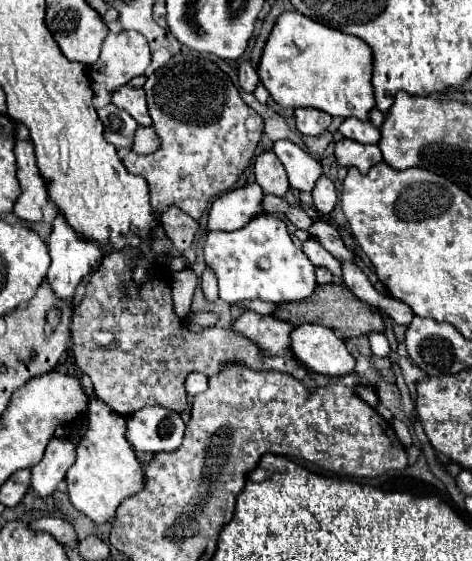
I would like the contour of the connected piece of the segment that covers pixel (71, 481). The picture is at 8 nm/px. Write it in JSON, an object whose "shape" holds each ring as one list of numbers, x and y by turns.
{"shape":[[93,397,87,407,87,417,87,433,77,443,77,459,67,471,67,491,77,511,87,515,95,525,103,525,115,517,117,507,125,499,143,491,145,473,133,445,127,441,127,419,123,415]]}

